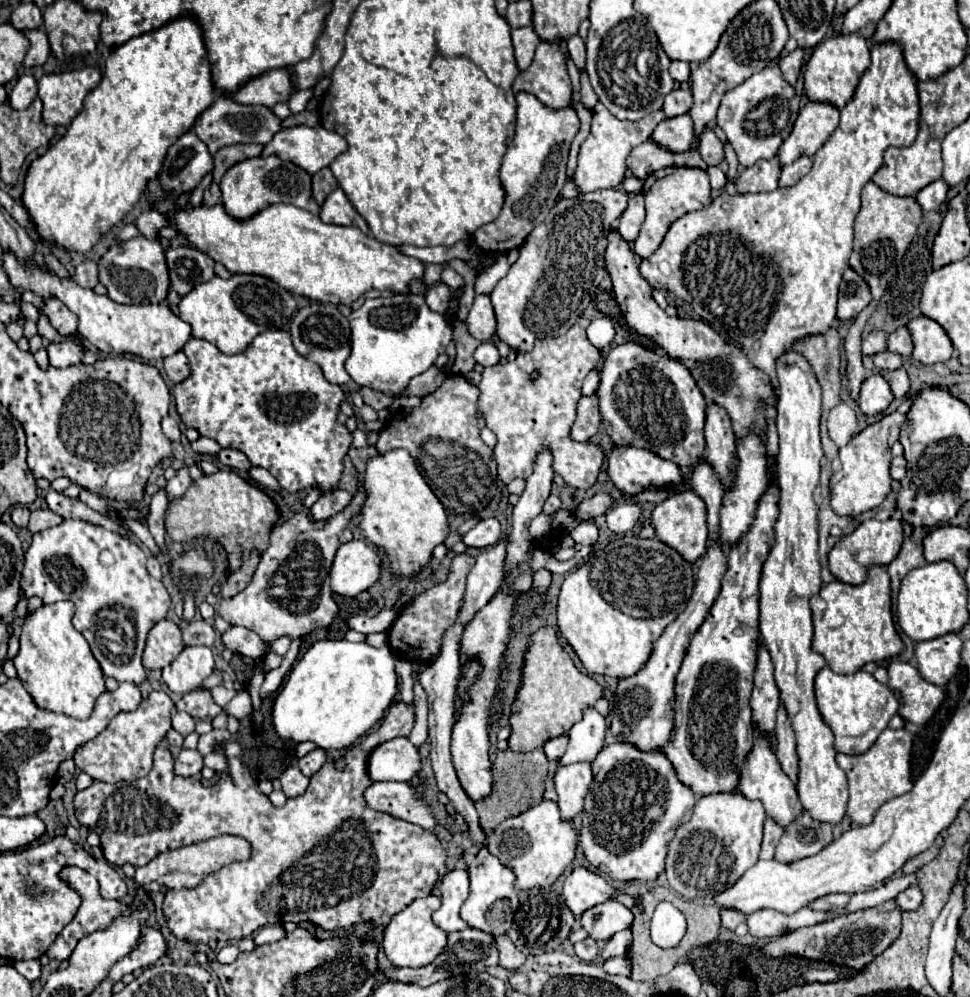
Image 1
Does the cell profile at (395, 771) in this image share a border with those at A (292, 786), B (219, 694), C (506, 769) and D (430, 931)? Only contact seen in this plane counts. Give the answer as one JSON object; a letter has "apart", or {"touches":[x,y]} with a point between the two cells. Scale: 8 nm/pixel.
{"A":"apart","B":"apart","C":"apart","D":"apart"}

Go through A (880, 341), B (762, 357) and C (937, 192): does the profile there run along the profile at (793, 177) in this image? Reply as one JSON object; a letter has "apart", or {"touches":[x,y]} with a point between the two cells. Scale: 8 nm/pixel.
{"A":"apart","B":{"touches":[800,178]},"C":"apart"}

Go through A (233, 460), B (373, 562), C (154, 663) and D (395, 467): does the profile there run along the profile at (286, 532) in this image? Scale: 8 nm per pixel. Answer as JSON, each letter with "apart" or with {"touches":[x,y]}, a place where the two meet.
{"A":"apart","B":{"touches":[330,570]},"C":"apart","D":{"touches":[365,499]}}

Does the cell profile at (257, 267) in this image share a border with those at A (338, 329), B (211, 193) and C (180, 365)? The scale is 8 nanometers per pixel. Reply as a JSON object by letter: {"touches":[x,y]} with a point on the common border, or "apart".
{"A":{"touches":[324,303]},"B":{"touches":[210,206]},"C":"apart"}

